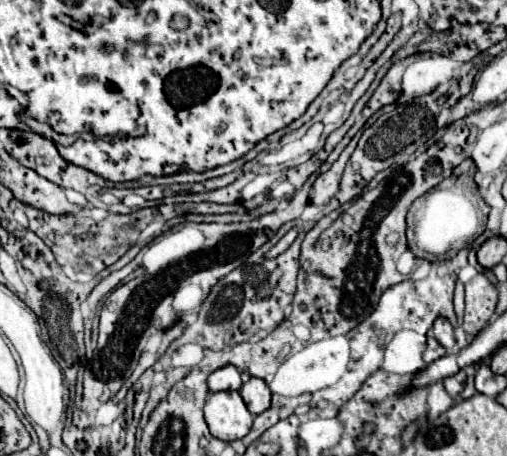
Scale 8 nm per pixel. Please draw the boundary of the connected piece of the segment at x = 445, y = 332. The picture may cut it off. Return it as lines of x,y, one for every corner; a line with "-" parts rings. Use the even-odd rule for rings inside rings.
439,317
433,325
433,333
437,337
437,341
443,345
443,347
453,347
455,345
455,335
453,335
453,325
449,323
449,319
445,317

